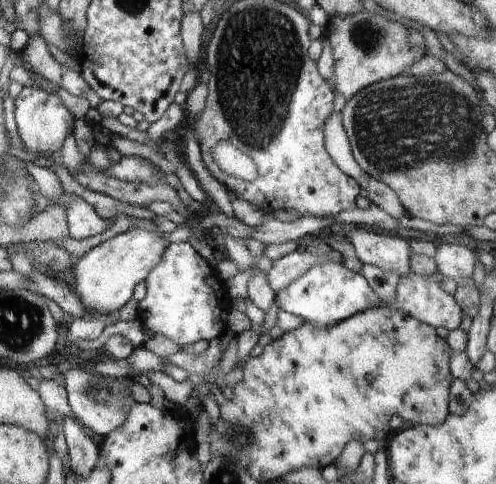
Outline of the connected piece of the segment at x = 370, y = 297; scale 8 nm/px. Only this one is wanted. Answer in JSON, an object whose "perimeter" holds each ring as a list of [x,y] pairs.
{"perimeter":[[[331,261],[314,266],[294,280],[288,289],[276,294],[276,301],[281,311],[299,316],[320,328],[333,326],[367,309],[383,306],[364,276],[348,270],[344,263]]]}

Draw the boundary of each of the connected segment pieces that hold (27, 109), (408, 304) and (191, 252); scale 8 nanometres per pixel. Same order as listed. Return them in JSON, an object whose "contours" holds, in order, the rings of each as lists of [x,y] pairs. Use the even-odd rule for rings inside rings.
{"contours":[[[[22,88],[14,104],[14,116],[18,125],[18,135],[24,143],[24,148],[39,154],[57,155],[56,148],[65,147],[64,140],[69,138],[70,130],[74,126],[74,118],[70,110],[64,106],[58,93],[49,93],[43,88]]],[[[410,274],[398,284],[396,303],[392,308],[428,324],[434,329],[459,329],[462,310],[455,299],[444,292],[432,276]]],[[[189,243],[168,244],[144,282],[147,294],[138,303],[137,321],[152,335],[166,336],[184,350],[200,340],[210,342],[222,337],[228,331],[227,316],[233,306],[229,288]]]]}

